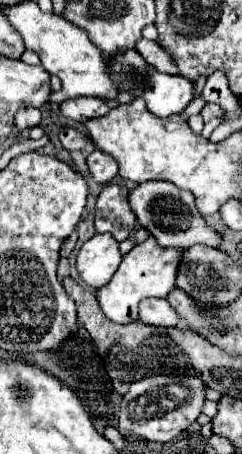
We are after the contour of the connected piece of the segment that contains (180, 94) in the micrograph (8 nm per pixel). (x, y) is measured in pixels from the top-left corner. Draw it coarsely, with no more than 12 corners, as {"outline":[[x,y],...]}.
{"outline":[[136,49],[110,55],[118,93],[156,117],[182,113],[192,83],[160,73]]}

